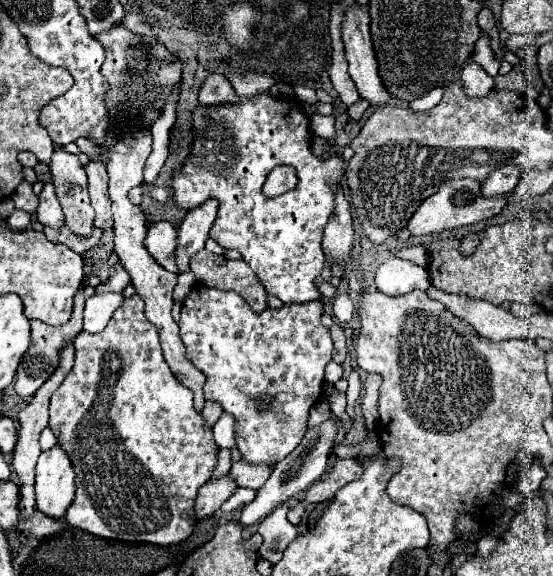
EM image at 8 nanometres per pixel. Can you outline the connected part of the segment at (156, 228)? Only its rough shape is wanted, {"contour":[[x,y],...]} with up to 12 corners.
{"contour":[[170,222],[148,224],[146,250],[162,268],[174,268],[176,230]]}

